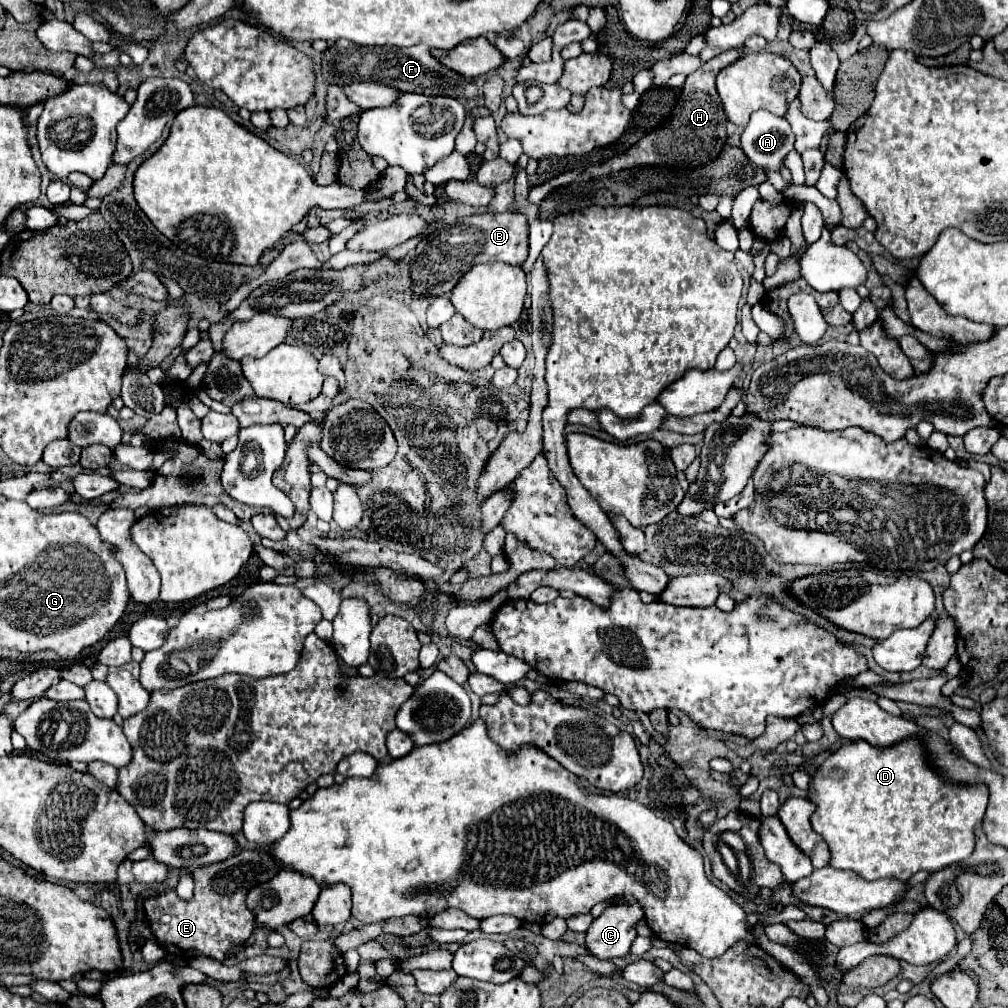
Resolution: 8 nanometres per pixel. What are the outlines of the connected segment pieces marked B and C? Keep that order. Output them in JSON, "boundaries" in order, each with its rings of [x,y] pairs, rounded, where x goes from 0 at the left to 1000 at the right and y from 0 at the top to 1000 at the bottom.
{"boundaries":[[[[498,210],[498,212],[470,212],[458,218],[452,218],[448,224],[435,226],[429,232],[421,234],[413,244],[413,254],[407,258],[407,276],[409,288],[415,294],[438,294],[444,292],[456,272],[466,268],[474,260],[502,260],[502,262],[520,262],[524,256],[524,218],[516,210]]],[[[635,895],[603,899],[581,925],[583,944],[591,950],[605,952],[611,948],[621,948],[629,935],[631,917],[639,913],[639,901]]]]}

